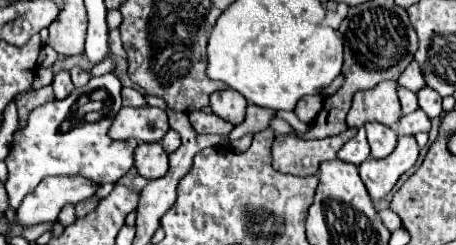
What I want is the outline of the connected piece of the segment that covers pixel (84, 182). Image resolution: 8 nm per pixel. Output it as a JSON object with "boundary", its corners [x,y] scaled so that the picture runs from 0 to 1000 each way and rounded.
{"boundary":[[[110,718],[83,751],[83,767],[57,800],[48,849],[35,865],[35,898],[48,922],[83,906],[123,906],[140,841],[175,833],[202,808],[215,751],[184,718]]]}

